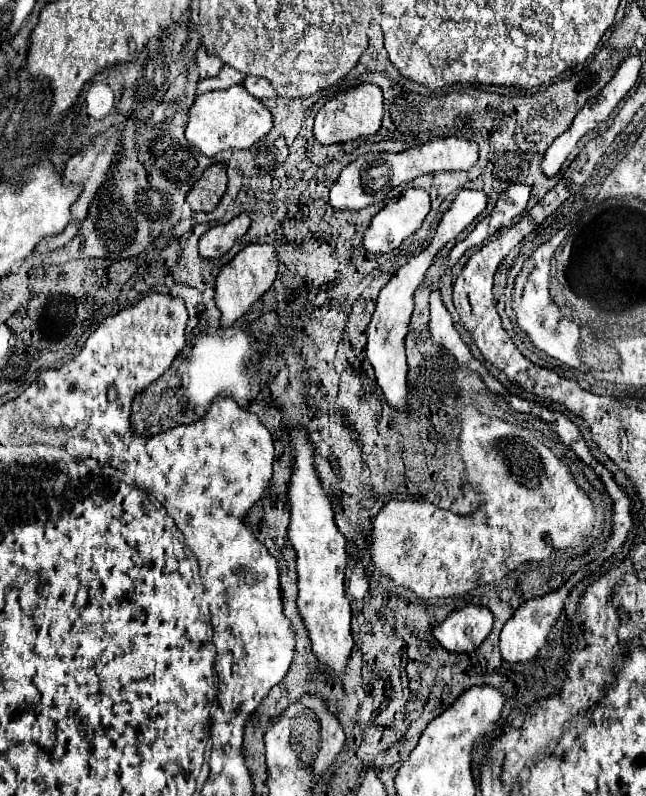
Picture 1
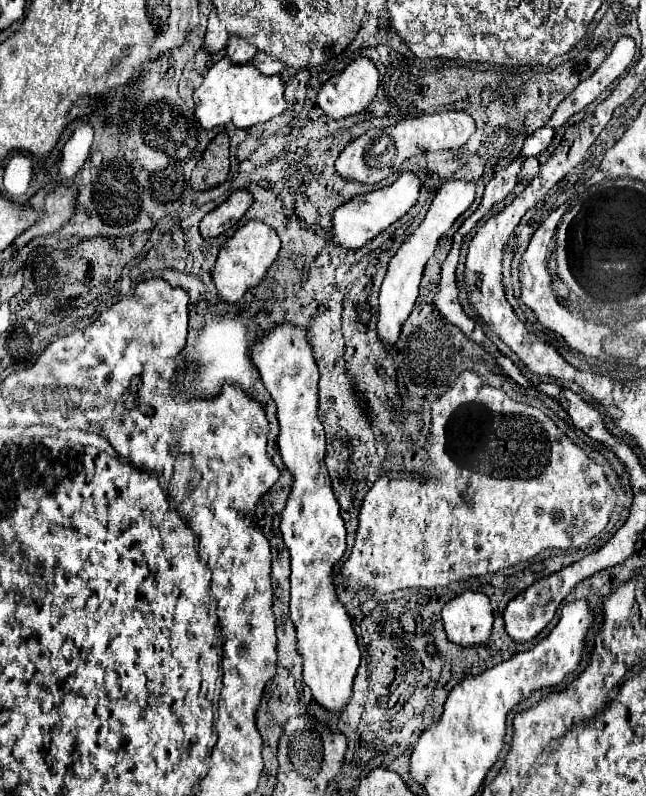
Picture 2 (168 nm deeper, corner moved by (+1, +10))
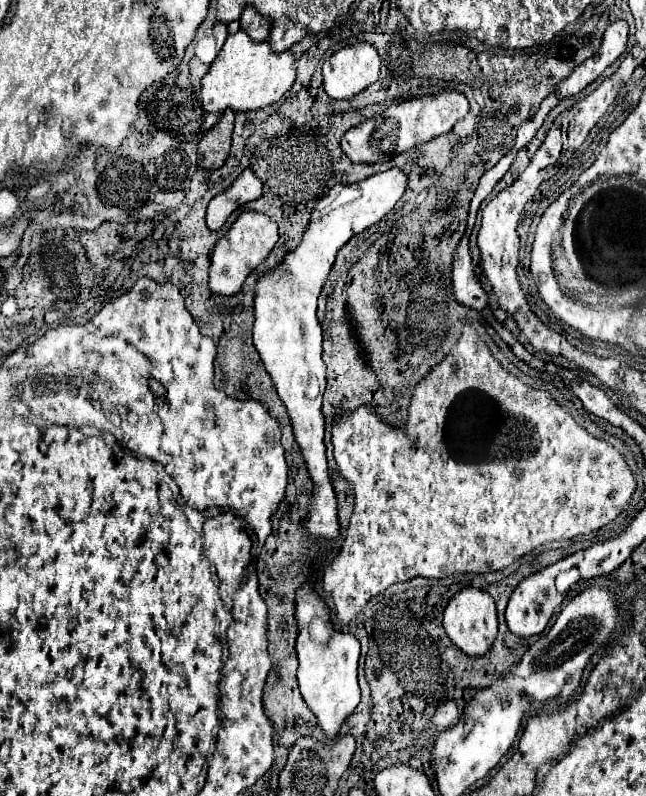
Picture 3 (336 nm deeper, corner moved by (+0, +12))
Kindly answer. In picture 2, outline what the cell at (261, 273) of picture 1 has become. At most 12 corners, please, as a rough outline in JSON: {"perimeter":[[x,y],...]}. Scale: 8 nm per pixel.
{"perimeter":[[247,221],[217,255],[219,297],[237,303],[259,285],[279,237]]}

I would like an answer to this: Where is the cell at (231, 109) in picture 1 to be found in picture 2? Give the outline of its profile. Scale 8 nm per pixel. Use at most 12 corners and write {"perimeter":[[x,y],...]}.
{"perimeter":[[217,61],[195,89],[205,131],[249,129],[287,107],[281,77]]}

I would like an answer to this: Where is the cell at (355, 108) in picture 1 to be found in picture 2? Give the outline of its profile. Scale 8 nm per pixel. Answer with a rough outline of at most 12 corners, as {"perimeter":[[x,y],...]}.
{"perimeter":[[359,57],[321,87],[329,119],[363,113],[379,85],[377,67]]}

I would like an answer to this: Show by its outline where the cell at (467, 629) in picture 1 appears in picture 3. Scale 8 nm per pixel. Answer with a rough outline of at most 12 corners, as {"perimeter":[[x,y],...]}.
{"perimeter":[[474,587],[444,609],[444,629],[466,655],[488,653],[498,633],[494,599]]}

